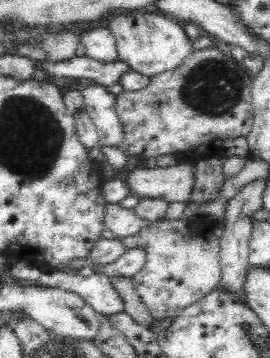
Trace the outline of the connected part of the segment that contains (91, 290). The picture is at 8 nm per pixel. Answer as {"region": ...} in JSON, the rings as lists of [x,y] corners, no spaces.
{"region":[[[55,269],[53,272],[41,272],[38,281],[43,287],[63,289],[81,296],[98,315],[109,316],[123,311],[123,303],[117,291],[103,272],[81,276]]]}

